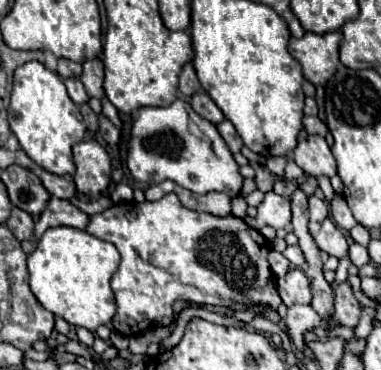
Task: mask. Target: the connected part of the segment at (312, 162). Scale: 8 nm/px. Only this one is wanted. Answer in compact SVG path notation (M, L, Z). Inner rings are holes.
M310 135L308 139L300 141L298 147L292 151L292 159L310 177L322 177L322 175L334 177L336 175L336 161L324 137Z

